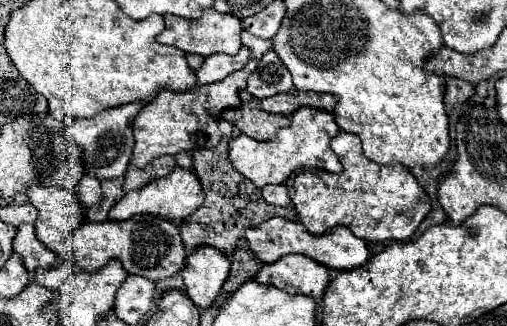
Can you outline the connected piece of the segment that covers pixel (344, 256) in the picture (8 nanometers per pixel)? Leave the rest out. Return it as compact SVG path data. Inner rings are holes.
M270 218L270 220L246 230L246 240L248 240L248 246L254 252L254 256L258 260L262 260L264 264L272 264L286 254L304 254L326 268L350 270L350 268L364 266L364 262L370 258L366 242L356 238L346 226L330 228L326 234L314 236L300 222L290 222L286 218Z

